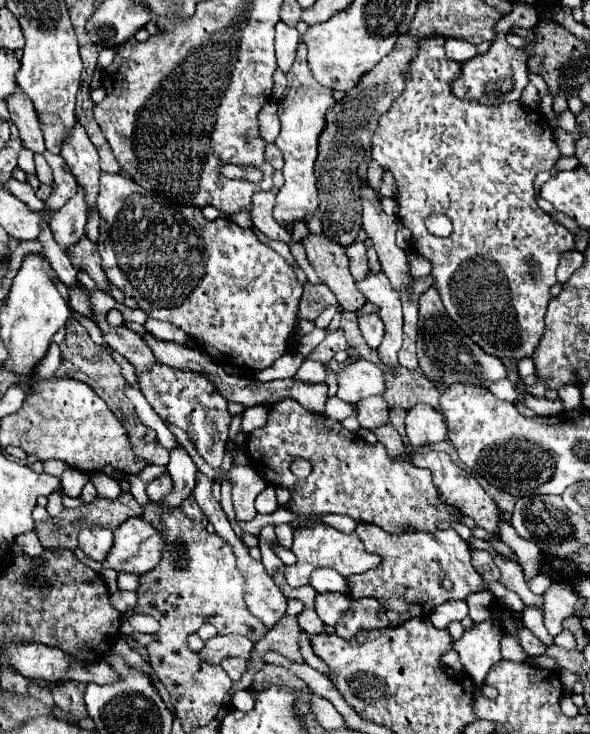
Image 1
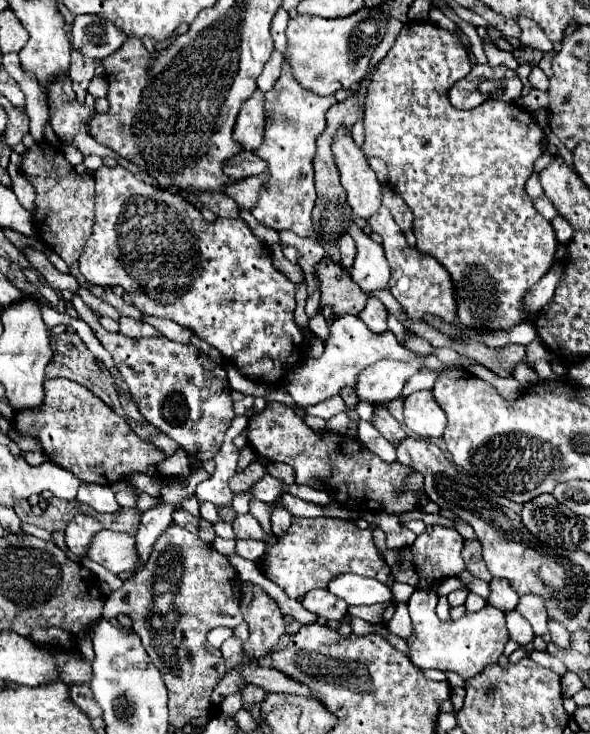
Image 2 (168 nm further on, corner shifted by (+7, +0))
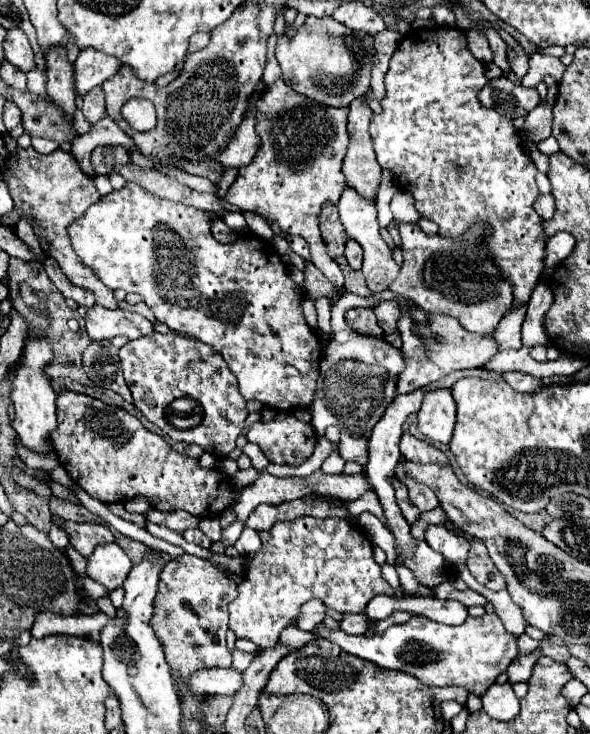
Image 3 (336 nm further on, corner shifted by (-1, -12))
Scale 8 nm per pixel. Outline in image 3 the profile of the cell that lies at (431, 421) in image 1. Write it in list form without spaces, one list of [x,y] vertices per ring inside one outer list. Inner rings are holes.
[[[451,388],[429,390],[423,398],[421,410],[417,412],[419,432],[437,444],[449,444],[455,426],[455,414],[457,406]]]

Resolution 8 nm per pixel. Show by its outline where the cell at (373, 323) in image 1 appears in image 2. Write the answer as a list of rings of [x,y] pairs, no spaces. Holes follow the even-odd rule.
[[[377,298],[367,300],[367,306],[361,310],[359,318],[367,324],[373,334],[383,334],[387,330],[387,310]]]

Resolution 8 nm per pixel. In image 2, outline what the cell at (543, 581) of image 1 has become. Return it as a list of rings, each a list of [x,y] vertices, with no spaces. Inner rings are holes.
[[[493,578],[493,580],[489,582],[489,588],[491,588],[489,604],[501,608],[503,612],[515,608],[515,604],[517,604],[517,600],[519,600],[519,594],[511,588],[509,580],[505,580],[505,578]]]

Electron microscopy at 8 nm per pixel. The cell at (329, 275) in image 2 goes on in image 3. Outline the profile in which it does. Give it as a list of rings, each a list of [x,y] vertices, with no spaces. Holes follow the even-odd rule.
[[[357,308],[357,310],[349,310],[345,314],[345,320],[347,324],[363,334],[363,336],[373,336],[373,338],[383,338],[383,328],[377,324],[377,318],[373,314],[373,310],[363,310],[363,308]]]

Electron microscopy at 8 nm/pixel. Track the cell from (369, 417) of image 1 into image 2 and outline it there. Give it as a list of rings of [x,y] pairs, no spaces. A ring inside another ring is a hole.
[[[375,406],[373,412],[373,420],[371,424],[383,434],[383,438],[387,438],[389,442],[397,442],[401,438],[405,438],[407,434],[403,432],[403,428],[399,426],[399,422],[389,414],[389,410],[385,406]]]

